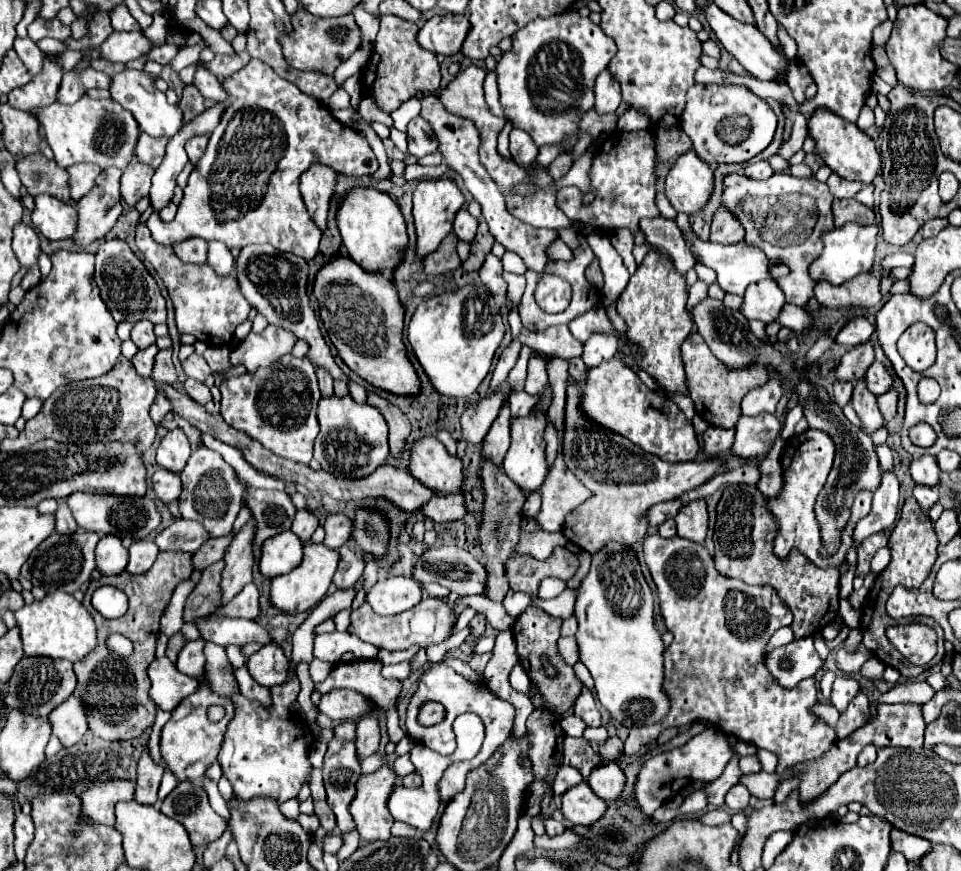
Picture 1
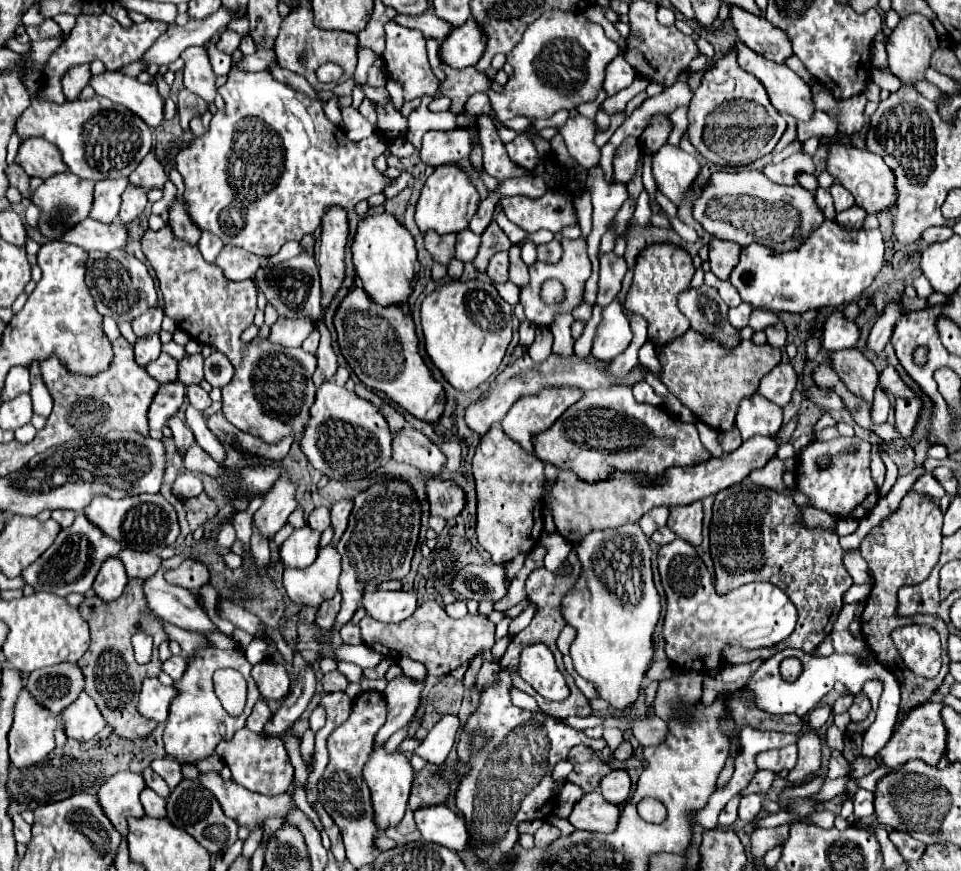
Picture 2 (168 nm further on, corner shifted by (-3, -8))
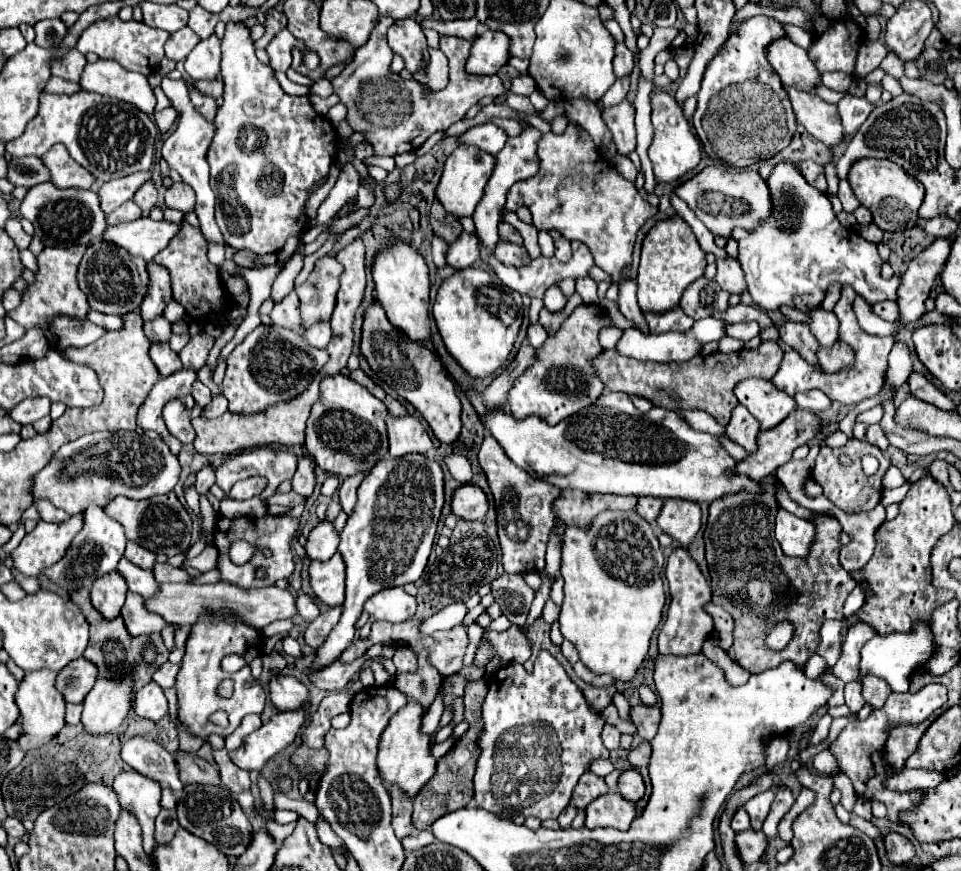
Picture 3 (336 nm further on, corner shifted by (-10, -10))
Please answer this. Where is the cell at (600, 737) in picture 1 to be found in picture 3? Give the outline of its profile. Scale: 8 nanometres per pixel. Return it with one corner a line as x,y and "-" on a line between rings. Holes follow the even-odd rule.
548,652
538,654
532,674
522,664
498,668
488,688
482,706
482,756
474,776
478,808
506,818
514,814
538,816
542,820
558,818
568,806
578,778
590,770
590,762
609,758
610,752
600,740
604,728
600,712
586,702
582,690
-
552,728
556,738
552,738
-
556,746
560,748
558,756

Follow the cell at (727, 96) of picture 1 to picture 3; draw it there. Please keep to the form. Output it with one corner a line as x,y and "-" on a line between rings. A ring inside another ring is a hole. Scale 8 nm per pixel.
752,16
736,26
706,66
692,124
710,158
730,166
752,166
776,156
790,144
796,132
796,116
778,74
766,58
768,46
780,38
786,38
786,32
778,20

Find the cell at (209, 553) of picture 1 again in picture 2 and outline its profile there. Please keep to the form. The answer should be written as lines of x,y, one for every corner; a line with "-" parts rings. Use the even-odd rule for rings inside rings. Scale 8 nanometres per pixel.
185,560
179,568
175,570
167,570
165,572
167,582
189,588
189,590
197,590
203,584
209,584
209,570
205,564
201,562
193,562
193,560

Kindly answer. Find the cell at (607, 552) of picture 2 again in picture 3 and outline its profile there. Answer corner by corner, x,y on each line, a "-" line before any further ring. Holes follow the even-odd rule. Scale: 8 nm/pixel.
600,512
588,530
566,526
560,562
564,578
560,630
594,674
612,674
622,682
634,678
648,654
650,636
662,620
666,602
662,566
658,538
636,512

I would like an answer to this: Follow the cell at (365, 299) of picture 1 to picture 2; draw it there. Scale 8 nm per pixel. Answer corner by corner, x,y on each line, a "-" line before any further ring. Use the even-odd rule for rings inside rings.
355,286
341,300
335,310
333,324
337,330
337,344
357,378
369,388
387,394
395,404
405,408
419,420
439,420
445,394
437,380
433,380
417,350
417,332
411,316
397,304
379,306
363,288

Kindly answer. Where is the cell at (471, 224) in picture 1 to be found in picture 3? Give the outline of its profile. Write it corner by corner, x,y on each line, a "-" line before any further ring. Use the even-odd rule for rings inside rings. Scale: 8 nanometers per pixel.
462,232
458,240
454,240
448,246
446,264
456,270
462,270
462,268
472,266
476,260
478,260
478,238
474,234

